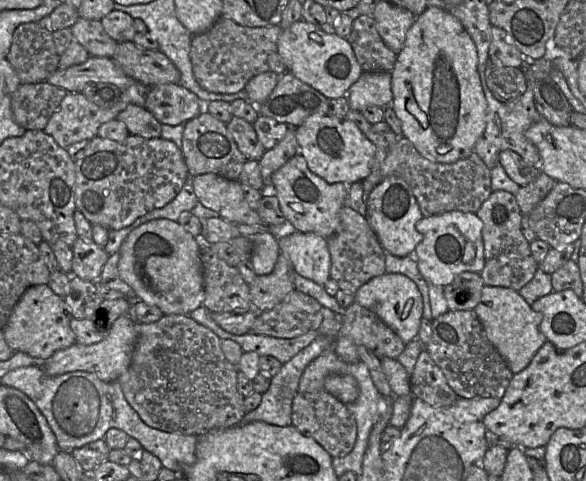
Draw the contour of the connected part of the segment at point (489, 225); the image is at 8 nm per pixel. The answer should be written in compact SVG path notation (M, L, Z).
M504 190L493 191L475 214L483 222L485 265L480 275L484 285L510 288L518 292L533 279L539 265L534 260L529 242L523 235L523 214L515 195Z

